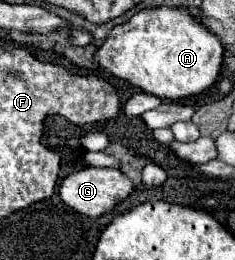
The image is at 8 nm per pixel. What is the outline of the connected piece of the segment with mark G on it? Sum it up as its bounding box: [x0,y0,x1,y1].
[59,166,133,218]

